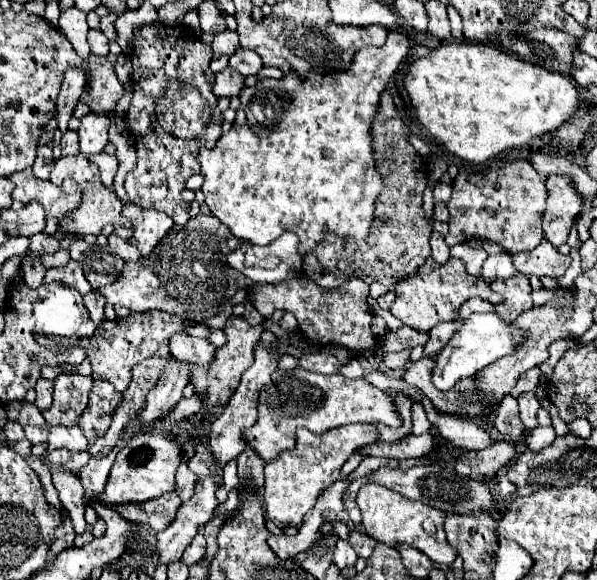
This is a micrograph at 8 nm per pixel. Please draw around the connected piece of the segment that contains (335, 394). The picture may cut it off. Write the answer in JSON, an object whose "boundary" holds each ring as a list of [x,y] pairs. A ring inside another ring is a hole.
{"boundary":[[[298,366],[288,372],[276,370],[272,374],[272,384],[260,392],[258,420],[250,430],[246,430],[244,438],[266,462],[270,462],[278,458],[280,452],[292,450],[292,446],[296,446],[298,428],[308,428],[314,434],[322,434],[326,430],[354,422],[366,422],[366,424],[382,422],[390,428],[402,426],[402,418],[396,410],[394,400],[386,392],[374,388],[364,378],[350,380],[344,378],[342,374],[326,376],[326,374],[308,372]]]}

